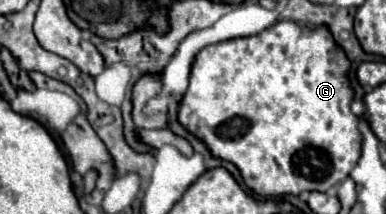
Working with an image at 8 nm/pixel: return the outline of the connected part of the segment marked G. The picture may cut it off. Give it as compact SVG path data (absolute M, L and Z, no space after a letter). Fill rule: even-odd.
M278 21L272 27L264 29L258 35L250 35L250 37L240 37L240 39L228 39L222 43L214 43L204 47L192 65L192 75L190 75L190 85L188 91L184 93L182 101L180 101L180 109L178 109L178 119L180 123L194 135L202 137L206 141L206 145L210 147L214 157L232 161L240 173L244 183L258 195L262 197L282 197L282 195L300 195L302 191L328 191L332 185L344 181L348 177L348 173L352 171L352 167L358 163L360 153L362 153L362 133L358 129L358 117L350 111L350 103L354 99L354 91L350 87L348 81L348 73L350 73L350 63L348 57L344 55L344 51L340 51L340 47L336 47L336 41L332 39L332 33L328 31L328 27L302 27L296 21Z

